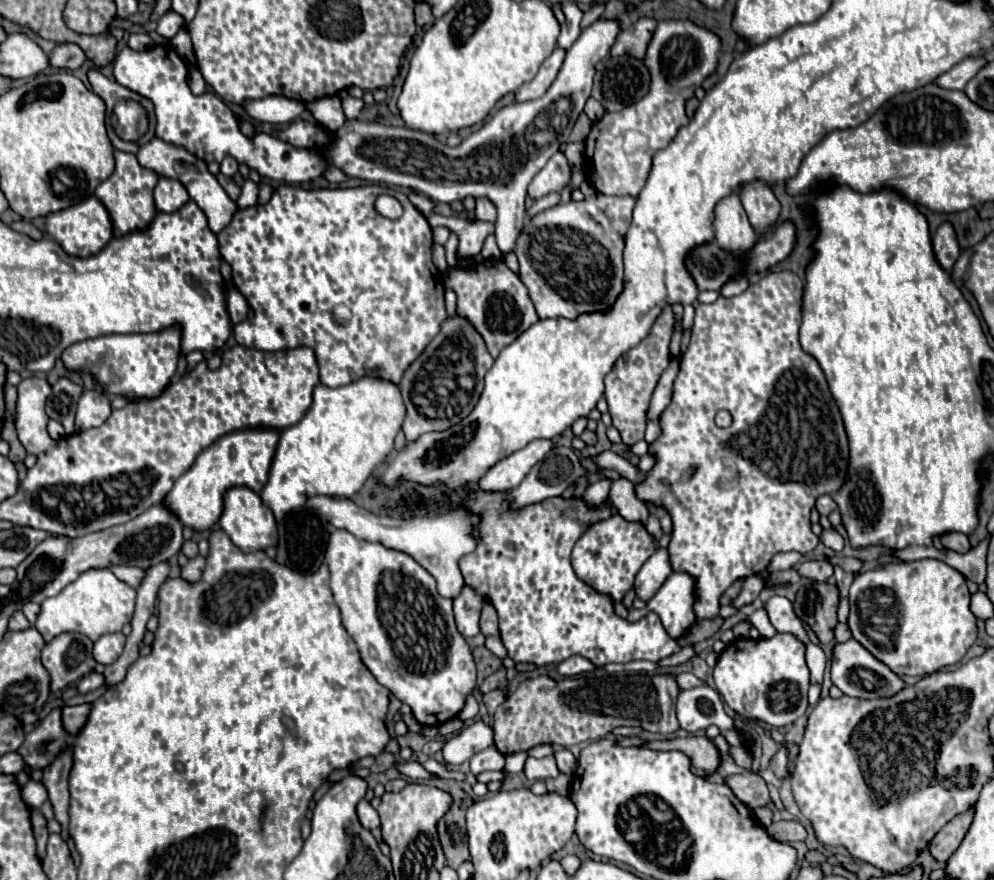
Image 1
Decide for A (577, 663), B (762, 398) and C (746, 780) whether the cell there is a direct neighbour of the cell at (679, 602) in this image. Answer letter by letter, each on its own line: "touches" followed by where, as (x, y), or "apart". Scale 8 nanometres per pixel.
A: apart
B: touches (692, 591)
C: apart

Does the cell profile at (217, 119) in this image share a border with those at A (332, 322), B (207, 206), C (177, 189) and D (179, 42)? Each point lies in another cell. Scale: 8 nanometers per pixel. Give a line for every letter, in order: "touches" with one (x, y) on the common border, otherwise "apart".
A: touches (291, 184)
B: touches (181, 145)
C: apart
D: touches (179, 54)

